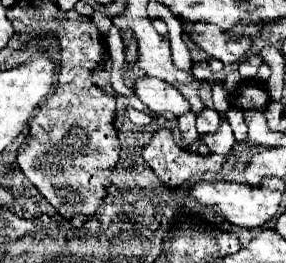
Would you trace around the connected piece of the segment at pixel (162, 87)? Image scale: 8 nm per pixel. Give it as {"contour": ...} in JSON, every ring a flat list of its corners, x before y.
{"contour":[[144,76,136,82,136,96,154,112,158,114,172,114,182,116,192,110,190,102,168,82,160,78]]}

